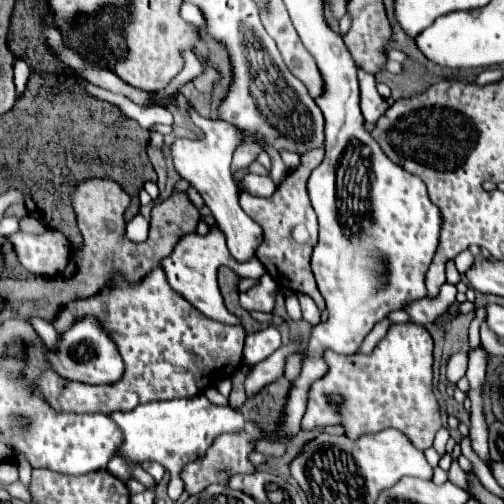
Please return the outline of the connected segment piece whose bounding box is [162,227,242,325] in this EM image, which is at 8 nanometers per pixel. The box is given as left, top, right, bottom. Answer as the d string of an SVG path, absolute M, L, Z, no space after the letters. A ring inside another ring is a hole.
M212 227L208 231L208 235L204 235L204 237L198 233L184 235L176 243L174 251L166 259L162 259L162 269L166 273L168 285L172 289L176 289L178 295L182 295L186 301L190 301L206 317L216 319L216 321L226 323L226 325L242 325L240 319L224 307L224 299L222 299L220 289L218 289L218 267L224 263L236 263L236 259L230 255L230 251L226 247L224 233L220 233L218 227Z

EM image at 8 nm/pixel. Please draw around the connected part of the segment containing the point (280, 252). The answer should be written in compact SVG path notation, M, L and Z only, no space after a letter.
M316 147L302 153L300 165L286 175L286 179L278 185L274 195L268 199L260 199L256 195L240 191L240 205L264 229L264 241L256 249L256 257L262 261L266 271L272 277L276 277L282 289L286 287L286 289L310 295L320 307L320 311L324 311L324 299L316 287L316 281L310 269L310 253L318 241L318 231L316 231L316 213L310 205L308 191L306 191L306 181L312 169L316 169L322 163L322 157L324 157L324 147Z

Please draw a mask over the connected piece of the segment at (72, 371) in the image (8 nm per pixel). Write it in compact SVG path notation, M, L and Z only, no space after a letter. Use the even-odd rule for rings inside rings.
M92 315L74 321L74 325L68 331L60 333L56 351L52 351L48 347L44 347L44 349L46 349L46 359L52 367L52 371L56 371L60 377L70 379L70 381L102 385L102 383L118 381L124 373L124 363L116 349L116 343L108 335L108 331L102 327L102 323Z

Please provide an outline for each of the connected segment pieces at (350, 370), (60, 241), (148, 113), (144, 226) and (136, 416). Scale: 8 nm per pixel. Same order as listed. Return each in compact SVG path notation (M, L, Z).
M414 323L392 325L378 347L368 355L336 355L326 353L330 371L318 379L308 395L308 409L302 429L324 425L342 425L348 439L366 433L378 433L394 427L402 431L416 449L432 447L436 431L442 427L440 405L432 385L432 337L424 327Z
M48 229L42 235L16 233L8 237L8 241L16 249L16 255L26 271L42 275L56 275L64 271L66 247L70 245L60 231Z
M86 85L88 93L94 95L94 97L100 97L104 101L110 101L114 103L116 107L122 109L122 113L126 117L132 117L140 123L140 127L148 129L156 123L162 123L162 125L172 125L172 113L166 109L166 107L140 107L136 103L132 103L130 99L126 99L124 95L116 95L116 93L110 93L106 89L100 89L100 87L94 87L94 85Z
M140 213L128 223L126 237L130 241L146 241L146 237L148 237L148 221Z
M196 395L190 399L170 399L170 401L156 401L156 403L144 403L138 405L132 411L126 413L112 413L110 415L116 425L122 429L124 433L124 445L122 445L122 455L132 459L134 463L144 463L144 461L158 461L160 465L164 465L172 479L170 479L170 499L176 501L182 495L182 485L180 485L180 469L188 463L194 461L196 457L204 455L204 451L208 449L208 445L212 445L214 437L220 433L228 433L228 431L240 431L240 427L244 427L244 417L238 409L232 409L230 405L212 405L204 395Z

